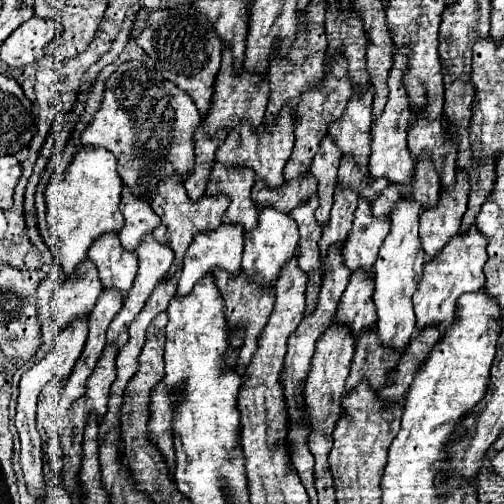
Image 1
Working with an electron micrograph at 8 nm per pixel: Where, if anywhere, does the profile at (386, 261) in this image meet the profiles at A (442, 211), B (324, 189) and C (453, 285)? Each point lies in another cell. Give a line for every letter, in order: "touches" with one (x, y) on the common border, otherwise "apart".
A: touches (419, 235)
B: apart
C: touches (414, 292)

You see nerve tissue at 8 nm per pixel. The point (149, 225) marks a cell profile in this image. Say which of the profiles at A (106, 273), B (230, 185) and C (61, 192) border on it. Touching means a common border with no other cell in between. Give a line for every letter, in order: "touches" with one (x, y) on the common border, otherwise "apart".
A: touches (121, 244)
B: apart
C: touches (120, 209)

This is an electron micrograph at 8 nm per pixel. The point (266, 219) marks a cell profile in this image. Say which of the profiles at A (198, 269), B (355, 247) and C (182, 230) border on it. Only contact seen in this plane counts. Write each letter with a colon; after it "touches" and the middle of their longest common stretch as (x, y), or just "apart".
A: touches (242, 251)
B: apart
C: apart

